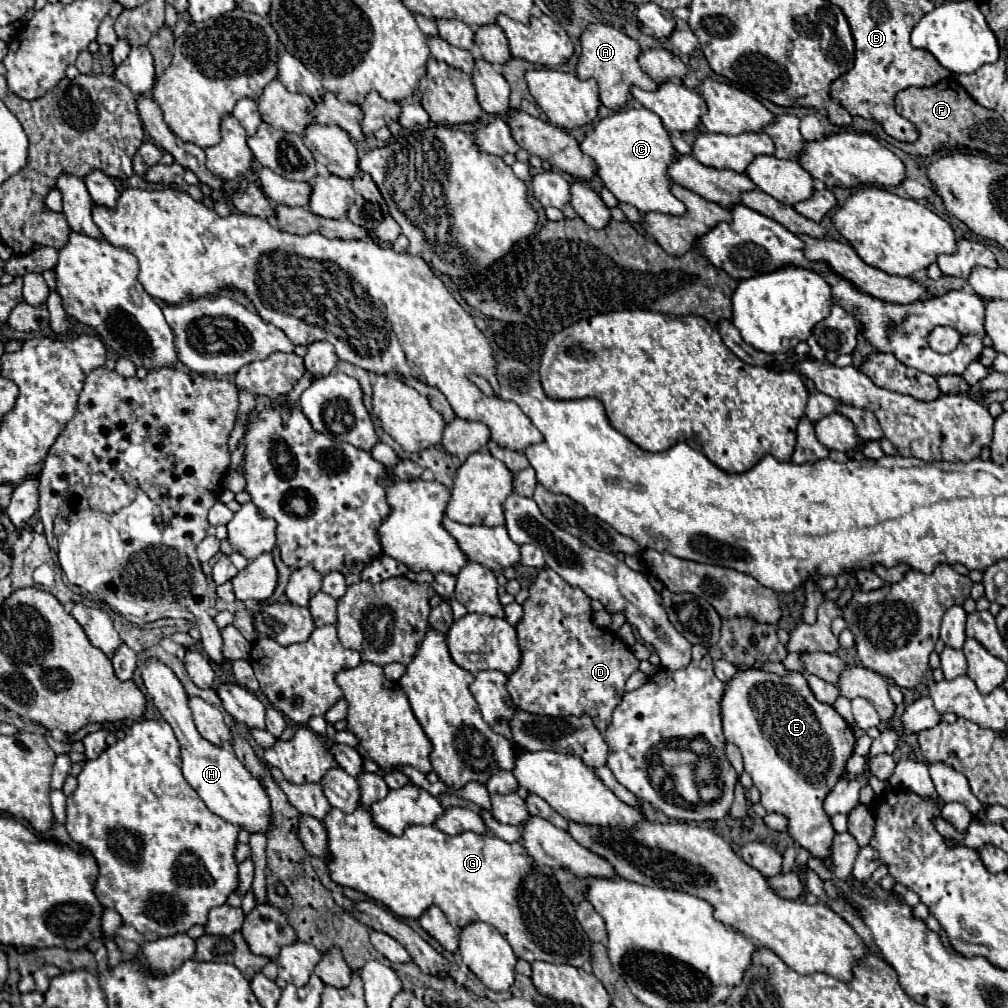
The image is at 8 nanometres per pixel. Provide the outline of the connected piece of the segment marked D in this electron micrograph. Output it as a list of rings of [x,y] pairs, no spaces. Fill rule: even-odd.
[[[551,568],[539,570],[537,578],[529,586],[529,598],[523,602],[523,616],[515,626],[521,646],[521,664],[509,676],[505,688],[517,702],[517,706],[525,712],[555,718],[589,716],[595,728],[599,732],[605,732],[611,724],[613,710],[619,706],[625,694],[625,680],[639,670],[639,660],[615,632],[597,628],[591,620],[591,614],[591,598],[585,592],[581,592],[579,588],[571,588]]]

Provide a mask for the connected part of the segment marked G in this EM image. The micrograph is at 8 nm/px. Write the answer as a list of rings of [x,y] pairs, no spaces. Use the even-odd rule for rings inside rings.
[[[357,806],[357,810],[351,814],[331,808],[323,820],[323,826],[329,838],[329,856],[325,864],[331,880],[341,886],[363,892],[365,896],[385,904],[397,916],[419,918],[431,904],[435,904],[443,910],[443,914],[455,928],[463,928],[465,924],[475,920],[495,926],[511,944],[515,956],[525,958],[527,962],[543,960],[577,968],[583,968],[589,962],[591,940],[581,930],[581,924],[575,918],[573,904],[569,900],[563,902],[561,890],[551,868],[533,866],[531,858],[525,854],[525,848],[519,842],[503,842],[491,832],[463,832],[457,836],[449,836],[437,830],[435,826],[411,826],[411,830],[405,830],[401,836],[393,836],[373,822],[371,812],[365,806]]]

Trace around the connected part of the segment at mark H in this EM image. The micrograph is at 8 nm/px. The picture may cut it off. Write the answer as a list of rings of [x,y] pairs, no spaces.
[[[147,658],[141,666],[141,678],[145,684],[147,694],[153,698],[155,706],[159,708],[161,716],[169,722],[173,728],[179,744],[181,744],[181,756],[183,756],[183,776],[185,780],[193,786],[193,790],[201,796],[201,800],[207,804],[207,808],[221,816],[227,822],[239,824],[241,828],[247,828],[249,832],[265,832],[269,826],[269,816],[271,816],[271,806],[265,790],[261,784],[245,770],[245,766],[237,760],[233,752],[227,752],[205,738],[197,732],[191,710],[187,706],[187,692],[175,672],[159,662],[157,658]]]

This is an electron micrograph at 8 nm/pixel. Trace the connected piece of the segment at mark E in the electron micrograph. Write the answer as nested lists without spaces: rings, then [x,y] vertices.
[[[747,670],[735,674],[727,684],[721,696],[721,720],[727,742],[739,746],[745,762],[745,770],[751,774],[753,784],[761,792],[761,804],[767,812],[779,812],[789,818],[789,834],[795,844],[807,848],[813,856],[829,864],[829,846],[835,836],[827,814],[821,804],[825,794],[839,782],[845,762],[853,752],[855,736],[851,726],[833,710],[833,706],[819,702],[805,676],[801,672],[787,672],[785,676]]]

